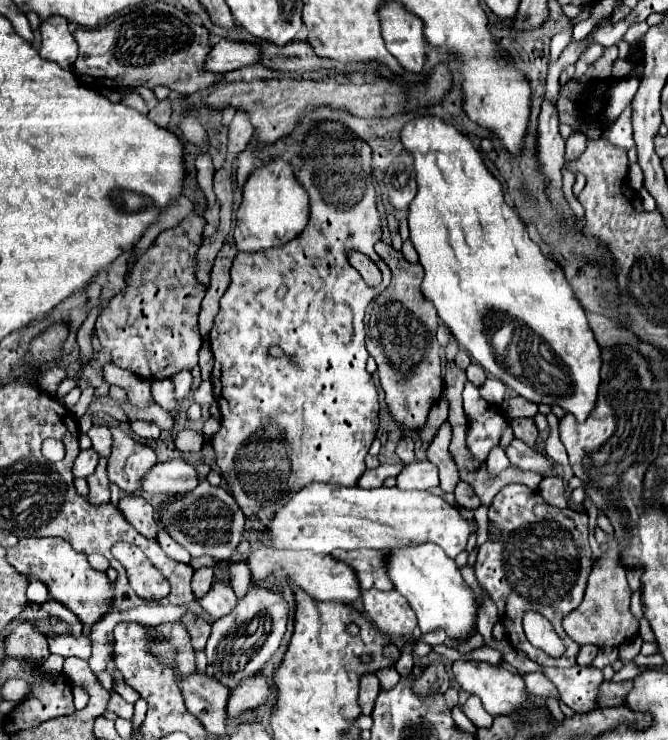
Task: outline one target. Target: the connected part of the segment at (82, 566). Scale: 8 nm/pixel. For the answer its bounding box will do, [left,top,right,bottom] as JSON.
[7,537,113,625]

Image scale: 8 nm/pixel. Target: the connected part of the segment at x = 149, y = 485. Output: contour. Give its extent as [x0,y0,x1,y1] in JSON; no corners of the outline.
[141,459,197,495]

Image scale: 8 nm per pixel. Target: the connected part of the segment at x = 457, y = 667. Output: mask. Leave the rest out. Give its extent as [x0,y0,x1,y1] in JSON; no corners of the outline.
[453,661,545,717]

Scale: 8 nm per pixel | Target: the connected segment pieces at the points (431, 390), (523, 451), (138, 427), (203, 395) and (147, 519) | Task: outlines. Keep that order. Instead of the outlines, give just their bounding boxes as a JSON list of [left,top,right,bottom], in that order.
[[365,241,443,431],[507,441,555,477],[131,421,161,439],[194,380,215,406],[119,493,157,537]]

